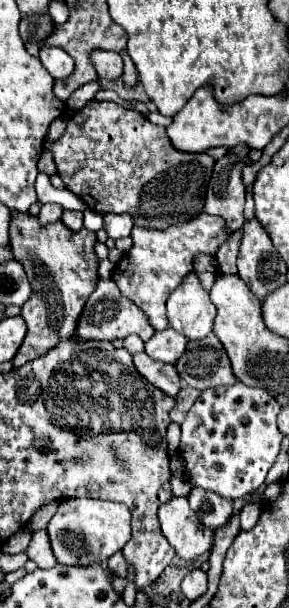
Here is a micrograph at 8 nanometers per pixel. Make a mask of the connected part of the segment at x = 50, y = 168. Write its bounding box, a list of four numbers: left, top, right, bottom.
[37,151,57,176]

